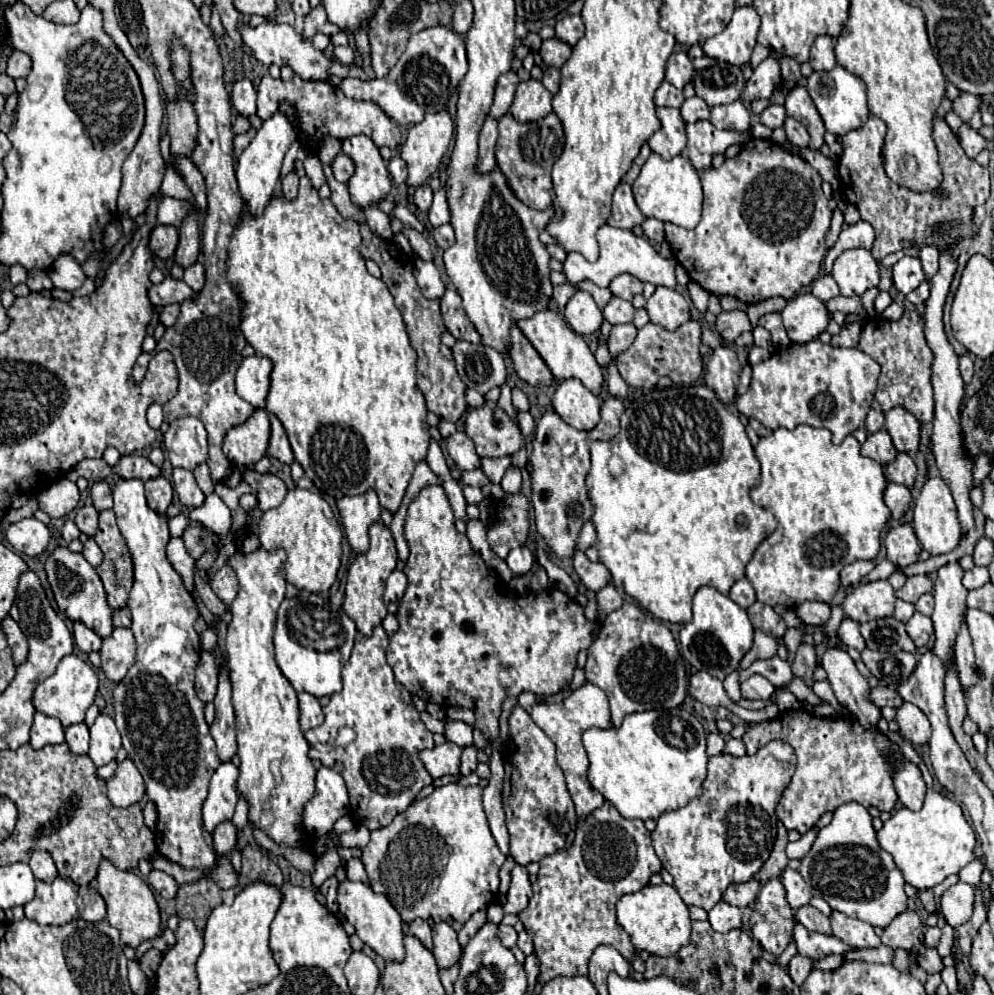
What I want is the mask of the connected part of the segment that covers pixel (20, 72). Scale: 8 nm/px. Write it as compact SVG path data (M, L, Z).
M13 50L13 54L7 60L7 74L17 80L21 76L27 76L29 70L31 70L29 54L23 54L21 50Z

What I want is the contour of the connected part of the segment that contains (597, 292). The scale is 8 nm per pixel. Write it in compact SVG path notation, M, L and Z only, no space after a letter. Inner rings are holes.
M589 280L579 282L579 284L577 284L577 288L587 290L601 311L603 311L604 307L607 306L607 302L613 298L613 294L611 294L611 290L609 290L609 288L599 288L599 286L595 286L593 282L589 282Z

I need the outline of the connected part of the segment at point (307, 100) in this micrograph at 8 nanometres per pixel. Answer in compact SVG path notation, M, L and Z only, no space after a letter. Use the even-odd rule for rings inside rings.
M263 76L257 94L257 114L261 120L267 120L271 114L279 112L279 104L283 100L287 100L293 106L297 116L297 128L301 130L301 142L311 150L317 150L325 136L345 140L355 134L365 134L375 142L375 146L387 146L391 150L395 150L401 144L399 126L391 118L387 118L375 102L347 98L341 92L341 88L333 86L331 82L305 82L299 76L295 76L291 82L283 82L281 78L273 80L271 76Z

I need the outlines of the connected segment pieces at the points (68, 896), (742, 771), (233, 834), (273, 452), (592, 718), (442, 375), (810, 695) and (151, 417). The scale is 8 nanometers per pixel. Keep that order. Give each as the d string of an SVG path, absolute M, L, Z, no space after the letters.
M55 878L51 884L37 882L35 898L25 904L25 918L47 924L65 926L77 918L77 888L73 882Z
M773 740L755 756L711 756L707 770L703 794L683 808L663 814L651 838L683 902L711 910L729 884L749 882L769 858L777 836L775 806L795 772L795 752L787 742Z
M221 822L219 828L213 830L213 850L217 856L229 852L237 844L237 830L231 822Z
M273 414L269 418L271 418L271 440L269 440L267 454L273 456L273 458L277 458L283 464L291 464L295 458L293 458L293 450L289 446L287 434L285 434L281 422Z
M591 682L583 684L581 688L577 688L571 696L567 696L563 702L557 704L535 704L533 712L531 712L533 722L555 742L557 746L557 764L561 766L565 780L567 780L567 788L571 794L571 800L575 804L575 812L577 818L583 820L585 816L589 816L595 808L599 808L603 804L603 796L593 790L593 786L587 780L587 768L589 768L589 760L581 742L581 736L587 728L609 728L611 726L611 718L609 718L609 702L607 696L601 688L593 686Z
M361 224L361 238L363 244L359 246L363 258L371 258L381 268L381 280L387 284L391 294L395 296L395 306L403 314L403 320L407 324L407 334L411 338L411 346L417 352L417 386L423 392L427 400L427 408L435 412L439 418L457 422L467 412L467 400L465 390L467 386L459 378L455 370L455 360L451 354L451 348L447 348L441 342L441 334L447 330L439 312L439 300L429 300L421 294L415 276L413 276L413 260L401 252L397 244L391 240L383 240L377 234L369 230L367 224Z
M793 678L791 680L791 684L789 686L785 686L787 690L791 690L799 700L805 700L805 702L809 702L809 704L813 704L813 706L819 706L819 704L823 704L823 700L819 698L819 696L815 696L815 692L813 690L809 690L807 686L805 686L805 682L803 680L799 680L799 678Z
M151 404L149 410L147 410L147 422L151 428L159 430L161 422L163 422L163 412L161 412L161 406L159 404Z

